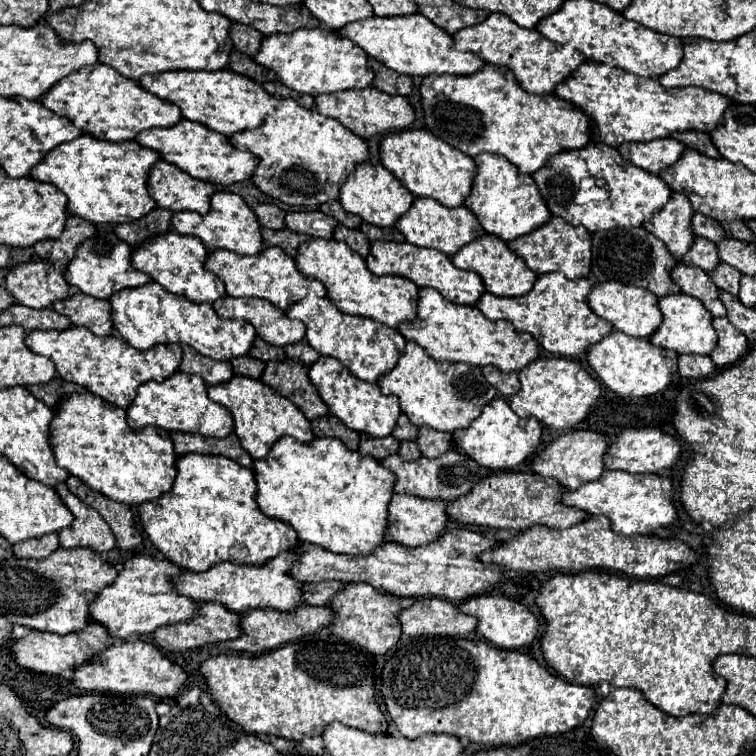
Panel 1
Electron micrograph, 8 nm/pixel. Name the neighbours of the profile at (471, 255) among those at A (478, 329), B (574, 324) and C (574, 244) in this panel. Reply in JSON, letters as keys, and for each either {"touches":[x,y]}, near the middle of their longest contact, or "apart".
{"A":"apart","B":{"touches":[513,296]},"C":{"touches":[521,258]}}

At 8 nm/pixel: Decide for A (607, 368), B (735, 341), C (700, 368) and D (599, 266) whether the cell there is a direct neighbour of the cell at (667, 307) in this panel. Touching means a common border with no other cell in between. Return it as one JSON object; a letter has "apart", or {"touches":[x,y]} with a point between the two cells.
{"A":{"touches":[662,347]},"B":{"touches":[715,333]},"C":{"touches":[694,353]},"D":{"touches":[669,294]}}

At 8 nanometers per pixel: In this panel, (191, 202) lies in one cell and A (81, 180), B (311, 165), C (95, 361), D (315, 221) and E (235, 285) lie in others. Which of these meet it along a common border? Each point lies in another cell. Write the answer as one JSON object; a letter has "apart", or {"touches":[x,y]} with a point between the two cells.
{"A":{"touches":[147,186]},"B":"apart","C":"apart","D":"apart","E":"apart"}

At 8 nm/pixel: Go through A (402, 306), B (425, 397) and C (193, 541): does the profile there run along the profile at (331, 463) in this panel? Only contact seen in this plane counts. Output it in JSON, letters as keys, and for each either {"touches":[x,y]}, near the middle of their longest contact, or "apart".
{"A":"apart","B":"apart","C":{"touches":[268,515]}}

